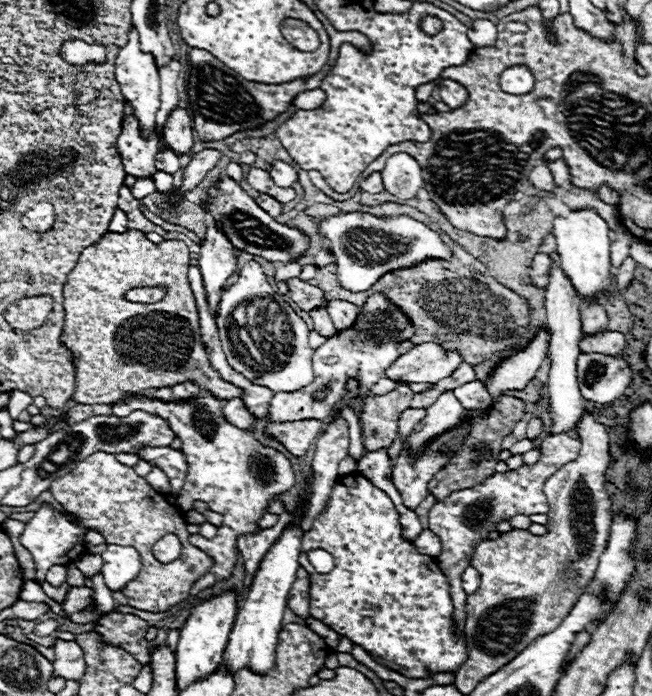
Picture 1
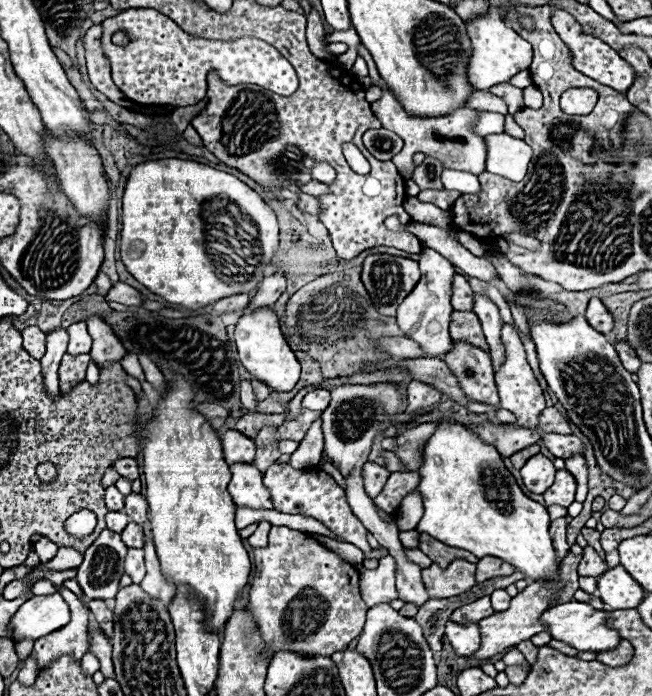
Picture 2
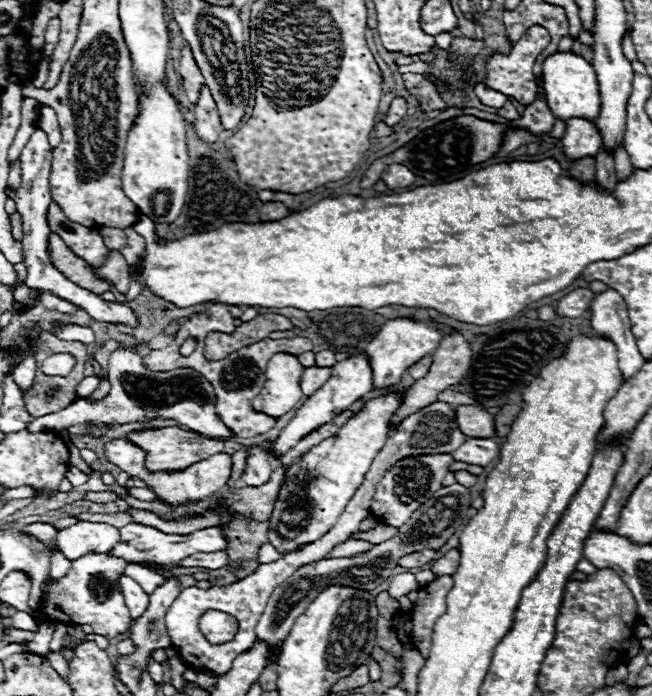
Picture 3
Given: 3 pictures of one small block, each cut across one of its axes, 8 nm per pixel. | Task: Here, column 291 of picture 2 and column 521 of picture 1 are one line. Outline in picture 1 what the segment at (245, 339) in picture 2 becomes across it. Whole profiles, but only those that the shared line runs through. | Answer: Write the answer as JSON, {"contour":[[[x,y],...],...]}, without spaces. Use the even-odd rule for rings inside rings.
{"contour":[[[542,328],[526,348],[504,358],[490,372],[484,384],[494,402],[498,402],[502,394],[508,394],[510,390],[524,390],[530,384],[530,380],[542,366],[544,358],[548,358],[548,344],[550,344],[550,330]]]}

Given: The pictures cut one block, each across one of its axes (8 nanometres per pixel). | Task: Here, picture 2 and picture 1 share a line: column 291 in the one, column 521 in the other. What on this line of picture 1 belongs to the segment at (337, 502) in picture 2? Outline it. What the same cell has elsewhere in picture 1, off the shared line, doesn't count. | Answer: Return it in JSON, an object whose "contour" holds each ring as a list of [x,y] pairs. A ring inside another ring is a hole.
{"contour":[[[548,434],[542,444],[540,444],[540,460],[534,466],[522,466],[518,470],[510,470],[504,474],[492,474],[488,480],[474,488],[464,488],[452,492],[448,498],[442,502],[434,504],[428,516],[428,526],[430,530],[442,540],[442,552],[436,556],[438,566],[442,568],[442,574],[448,578],[450,584],[450,596],[454,602],[454,632],[458,636],[464,634],[464,624],[466,624],[466,594],[462,592],[462,572],[470,566],[470,558],[474,548],[482,542],[488,540],[488,534],[496,530],[496,526],[504,520],[510,520],[516,514],[546,514],[548,512],[548,502],[542,492],[544,482],[556,474],[564,464],[572,462],[578,458],[580,442],[576,438],[570,438],[568,434]],[[496,490],[496,492],[494,492]],[[506,490],[506,492],[500,492]],[[470,552],[470,554],[468,554]]]}

